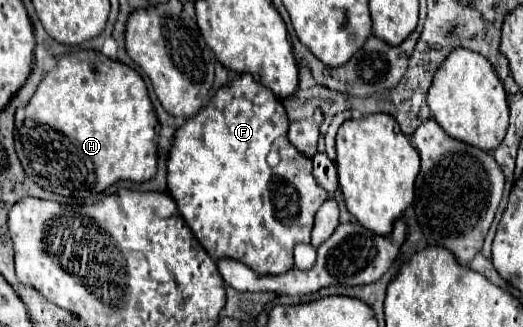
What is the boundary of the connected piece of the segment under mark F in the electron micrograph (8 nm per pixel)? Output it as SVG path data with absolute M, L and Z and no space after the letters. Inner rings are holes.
M240 75L236 81L232 81L230 85L224 85L216 91L216 95L210 99L210 103L206 107L202 107L192 119L188 119L176 133L172 139L172 147L168 153L168 193L172 195L172 199L176 201L184 221L188 223L188 227L194 231L194 235L198 237L198 241L202 243L202 247L206 247L208 255L212 259L218 257L232 257L236 261L242 261L244 265L248 265L250 269L254 269L256 273L286 273L288 269L294 267L294 247L300 243L310 243L310 233L314 227L314 215L320 209L320 205L326 201L326 193L324 189L316 183L314 175L312 175L312 159L302 155L290 141L288 141L288 117L286 111L282 107L282 103L274 97L274 93L264 87L262 83L258 83L252 75Z

